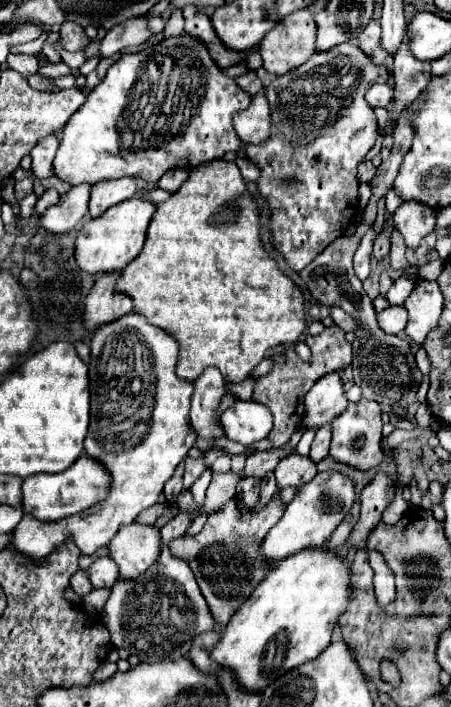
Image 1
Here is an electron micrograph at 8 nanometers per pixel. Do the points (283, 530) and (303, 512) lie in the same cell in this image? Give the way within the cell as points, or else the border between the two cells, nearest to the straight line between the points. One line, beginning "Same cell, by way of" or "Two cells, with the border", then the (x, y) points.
Same cell, by way of (292, 520)

